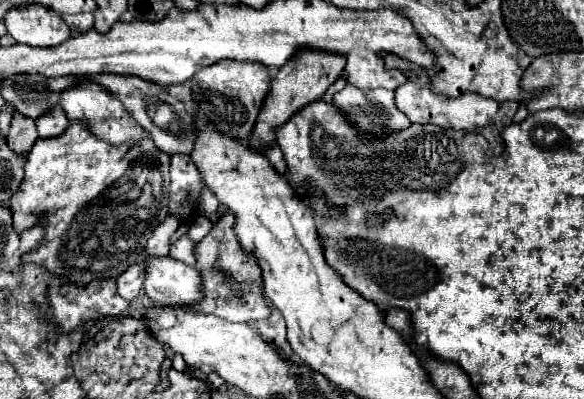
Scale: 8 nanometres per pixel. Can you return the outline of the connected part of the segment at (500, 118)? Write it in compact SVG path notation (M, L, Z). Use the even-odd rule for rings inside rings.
M393 53L385 55L385 65L387 67L399 67L409 77L409 81L395 91L395 103L409 117L411 123L421 123L421 125L433 123L433 125L443 127L443 129L455 129L455 131L467 131L467 133L487 131L487 133L493 133L497 137L499 137L501 129L513 125L513 115L517 113L517 107L519 107L517 101L499 103L499 101L481 97L479 93L473 93L473 91L465 91L459 97L441 97L439 93L433 91L431 77L427 75L427 71L423 67L413 65L413 63L409 63L409 61L393 55Z

